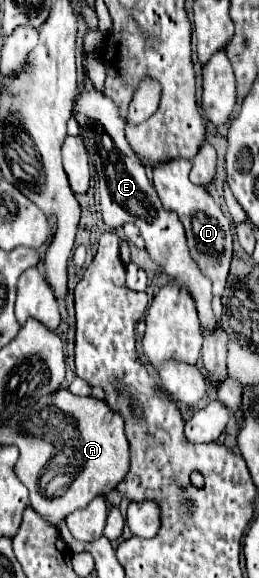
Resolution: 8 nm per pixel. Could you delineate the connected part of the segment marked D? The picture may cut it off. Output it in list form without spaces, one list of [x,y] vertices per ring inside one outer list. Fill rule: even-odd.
[[[174,159],[166,165],[160,165],[154,169],[154,187],[158,191],[158,197],[164,205],[164,209],[174,211],[178,219],[182,221],[188,237],[188,249],[194,261],[198,263],[204,277],[212,281],[212,293],[216,297],[222,297],[222,289],[226,289],[226,279],[230,273],[232,263],[232,231],[230,221],[218,207],[218,203],[212,199],[206,187],[194,185],[190,181],[190,169],[192,163],[188,159]]]

